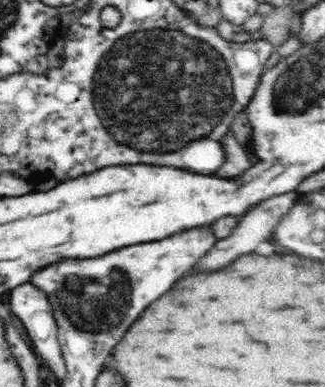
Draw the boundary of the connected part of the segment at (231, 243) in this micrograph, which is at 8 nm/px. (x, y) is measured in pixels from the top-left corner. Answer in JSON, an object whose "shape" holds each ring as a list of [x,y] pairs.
{"shape":[[[290,192],[284,195],[275,195],[266,201],[263,201],[252,208],[250,208],[239,221],[231,235],[225,237],[225,239],[219,239],[216,241],[217,245],[207,251],[199,263],[197,263],[197,271],[205,271],[205,273],[211,273],[211,271],[217,271],[221,267],[227,267],[231,265],[235,259],[239,259],[241,255],[247,255],[251,253],[261,241],[267,241],[273,233],[274,227],[281,221],[281,218],[295,205],[295,202],[299,199],[299,193]]]}

